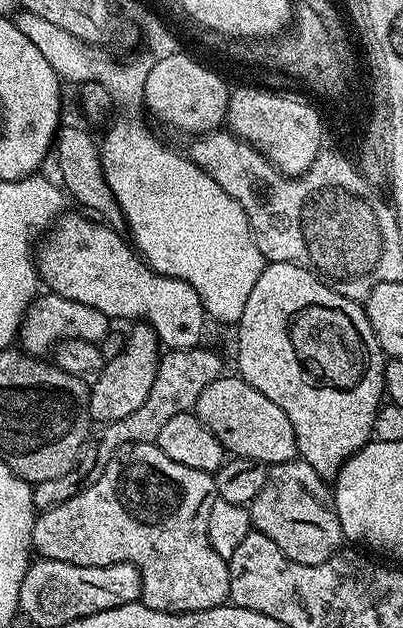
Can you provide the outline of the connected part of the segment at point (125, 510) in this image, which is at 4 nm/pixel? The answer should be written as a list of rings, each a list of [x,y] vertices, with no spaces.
[[[157,443],[127,444],[108,462],[104,474],[96,478],[94,484],[86,484],[75,496],[68,498],[68,502],[60,502],[60,506],[39,511],[34,518],[34,539],[32,548],[43,560],[56,562],[72,562],[72,566],[112,566],[113,564],[131,564],[142,579],[141,603],[147,604],[152,610],[161,612],[199,612],[209,608],[223,607],[230,599],[230,579],[228,578],[228,562],[212,550],[212,542],[208,542],[208,514],[212,510],[212,502],[218,499],[218,491],[214,485],[213,475],[204,470],[192,470],[192,466],[180,466],[180,462],[172,462],[164,450],[158,448]]]

